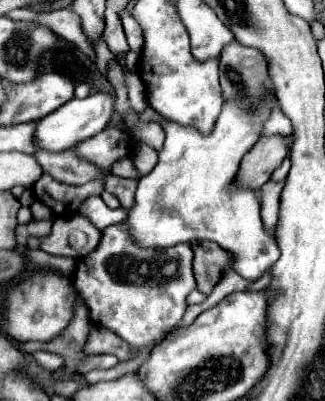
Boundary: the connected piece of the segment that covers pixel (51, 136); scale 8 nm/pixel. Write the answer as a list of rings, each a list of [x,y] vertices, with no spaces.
[[[96,92],[84,100],[74,98],[74,100],[66,102],[56,112],[38,120],[36,134],[34,134],[36,148],[38,150],[50,150],[50,152],[62,152],[62,150],[74,148],[82,140],[88,140],[90,136],[96,136],[98,132],[102,132],[108,126],[110,118],[114,114],[114,102],[116,102],[116,96],[110,92]]]

